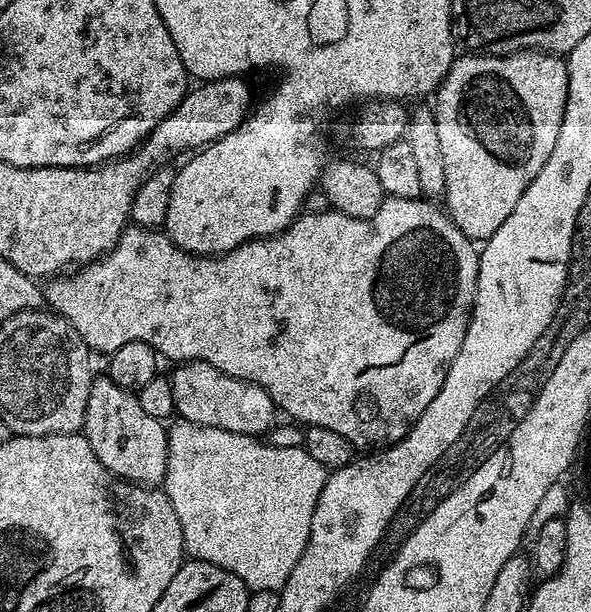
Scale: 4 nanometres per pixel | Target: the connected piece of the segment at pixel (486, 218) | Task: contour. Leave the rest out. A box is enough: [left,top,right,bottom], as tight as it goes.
[432,50,570,242]

